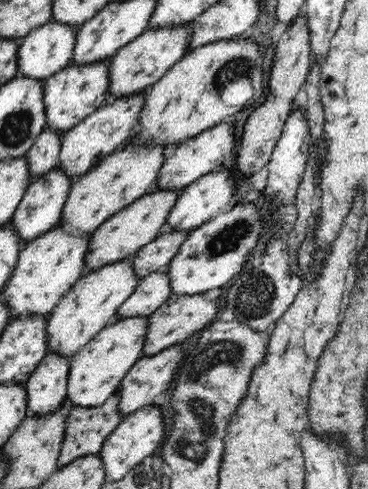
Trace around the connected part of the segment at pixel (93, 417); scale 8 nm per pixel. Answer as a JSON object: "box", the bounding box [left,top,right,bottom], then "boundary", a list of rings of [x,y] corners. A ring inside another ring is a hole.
{"box":[58,389,123,467],"boundary":[[[118,389],[111,394],[102,404],[98,406],[78,406],[74,407],[72,414],[68,416],[68,424],[66,424],[66,434],[64,434],[64,444],[60,450],[60,458],[58,458],[58,467],[64,466],[74,459],[79,459],[88,453],[99,453],[104,446],[106,438],[116,430],[116,427],[122,422],[123,414],[120,413],[120,394],[122,391]]]}

